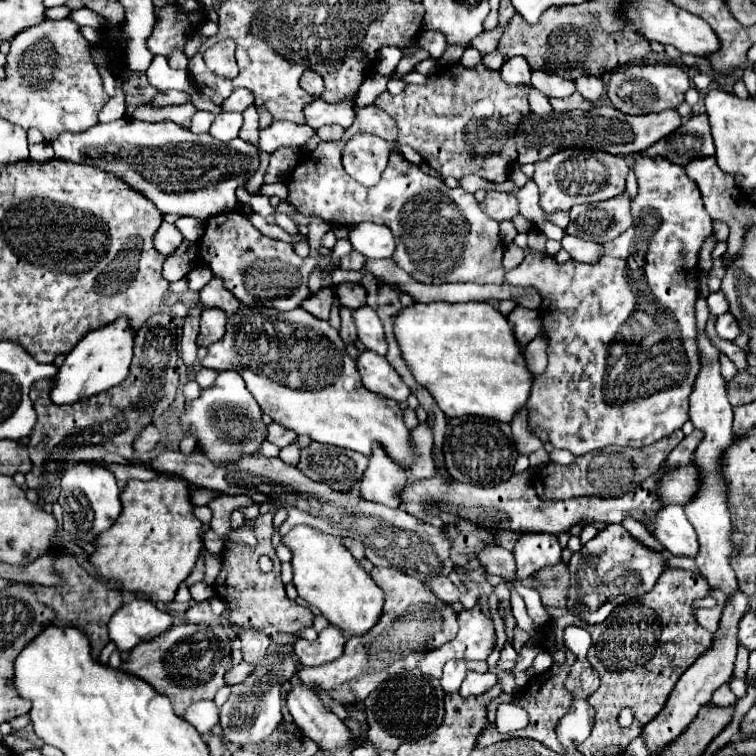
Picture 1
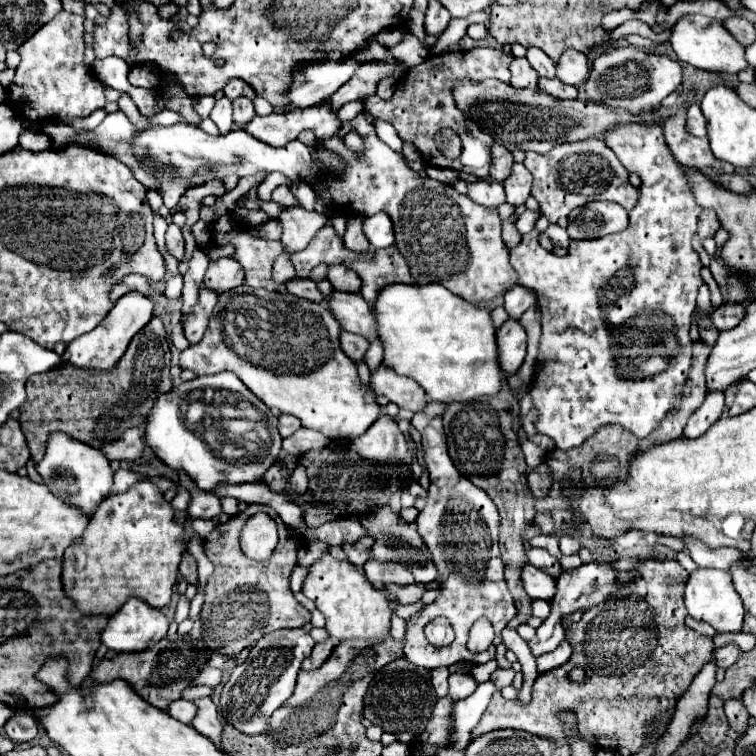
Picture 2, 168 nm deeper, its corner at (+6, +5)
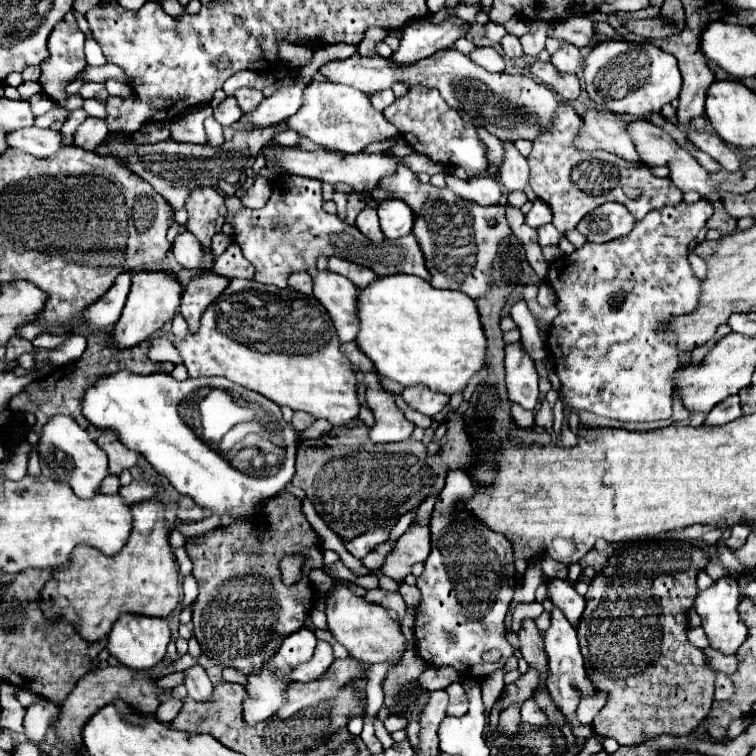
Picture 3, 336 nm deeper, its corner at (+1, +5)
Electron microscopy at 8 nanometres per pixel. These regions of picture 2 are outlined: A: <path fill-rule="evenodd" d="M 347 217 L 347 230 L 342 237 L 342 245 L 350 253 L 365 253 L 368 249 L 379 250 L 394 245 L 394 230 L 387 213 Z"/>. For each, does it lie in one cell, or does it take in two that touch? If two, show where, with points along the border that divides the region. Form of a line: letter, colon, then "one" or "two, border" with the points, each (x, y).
A: two, border (363, 217), (361, 219), (361, 233), (370, 248)

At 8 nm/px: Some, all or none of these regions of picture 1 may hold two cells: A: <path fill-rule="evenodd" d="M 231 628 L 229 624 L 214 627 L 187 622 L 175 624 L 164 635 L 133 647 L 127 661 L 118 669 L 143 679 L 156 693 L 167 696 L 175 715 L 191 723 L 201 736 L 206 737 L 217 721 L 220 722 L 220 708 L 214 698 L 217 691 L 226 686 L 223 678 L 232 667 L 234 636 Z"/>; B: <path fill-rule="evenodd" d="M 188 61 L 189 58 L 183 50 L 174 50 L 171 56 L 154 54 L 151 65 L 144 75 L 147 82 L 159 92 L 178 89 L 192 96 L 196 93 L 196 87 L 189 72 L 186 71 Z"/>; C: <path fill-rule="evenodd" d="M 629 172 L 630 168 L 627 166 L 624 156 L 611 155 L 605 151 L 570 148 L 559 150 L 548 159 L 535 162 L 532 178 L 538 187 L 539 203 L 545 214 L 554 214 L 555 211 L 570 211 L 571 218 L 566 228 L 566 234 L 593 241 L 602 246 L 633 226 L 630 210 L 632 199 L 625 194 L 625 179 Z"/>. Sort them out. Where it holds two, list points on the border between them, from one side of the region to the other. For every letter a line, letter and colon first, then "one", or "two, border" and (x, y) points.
A: two, border (213, 700), (201, 699), (194, 702), (182, 714), (183, 717)
B: two, border (168, 56), (167, 61), (172, 68), (185, 70)
C: two, border (624, 194), (618, 194), (613, 198), (596, 202), (576, 203), (570, 210)

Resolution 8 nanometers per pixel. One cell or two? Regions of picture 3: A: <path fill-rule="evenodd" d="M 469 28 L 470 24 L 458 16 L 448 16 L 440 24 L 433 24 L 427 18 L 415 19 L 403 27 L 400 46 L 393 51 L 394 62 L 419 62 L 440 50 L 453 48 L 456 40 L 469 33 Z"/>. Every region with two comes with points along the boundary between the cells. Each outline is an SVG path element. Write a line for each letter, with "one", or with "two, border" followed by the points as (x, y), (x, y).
A: one

